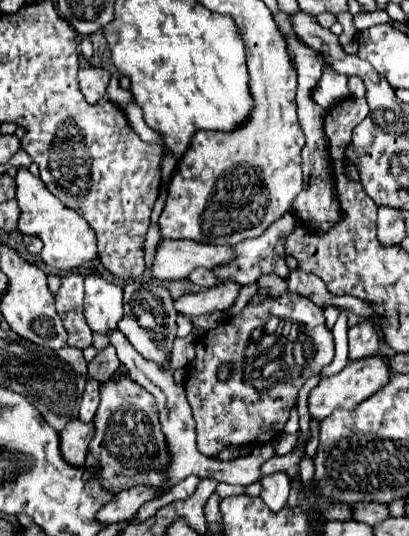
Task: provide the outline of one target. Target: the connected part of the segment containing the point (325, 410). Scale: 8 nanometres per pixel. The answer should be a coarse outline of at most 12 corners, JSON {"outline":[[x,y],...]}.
{"outline":[[386,358],[350,362],[308,396],[312,420],[352,410],[390,378]]}

